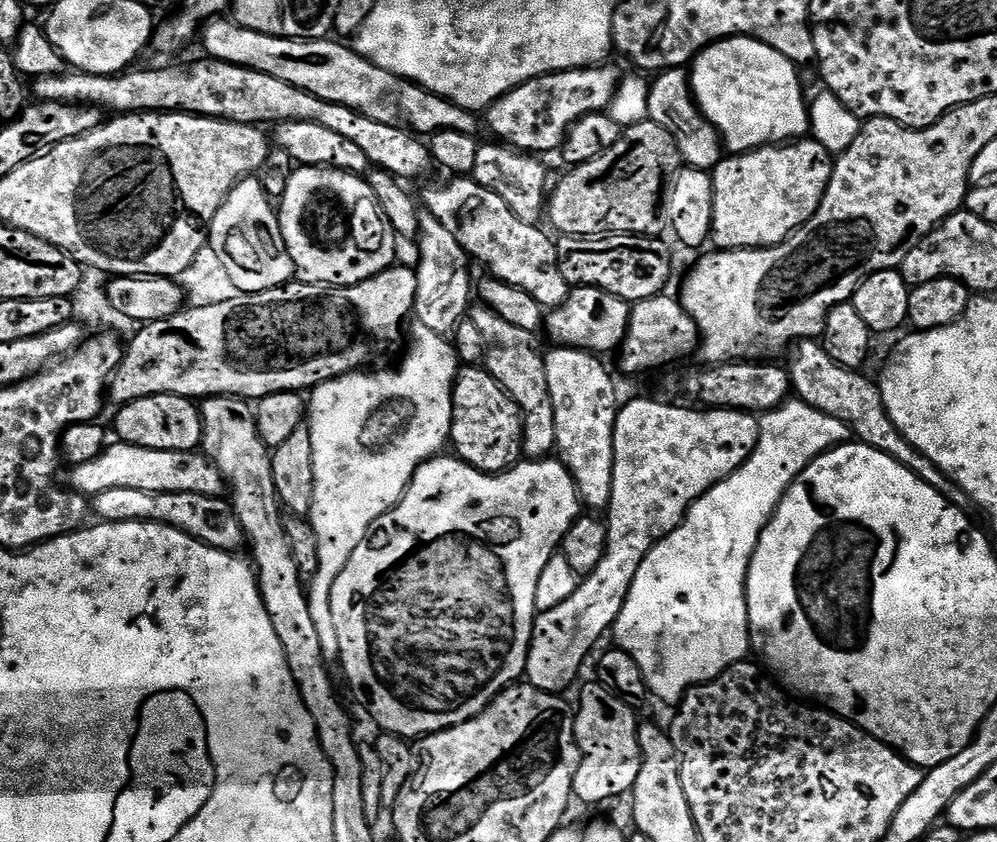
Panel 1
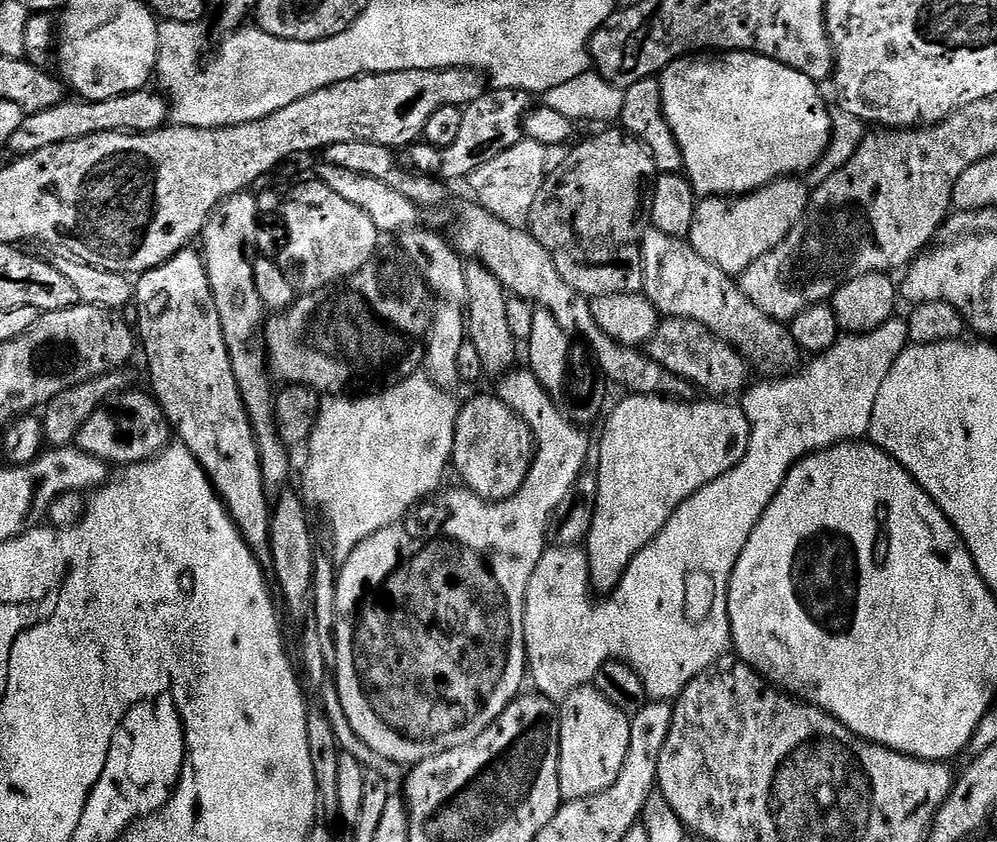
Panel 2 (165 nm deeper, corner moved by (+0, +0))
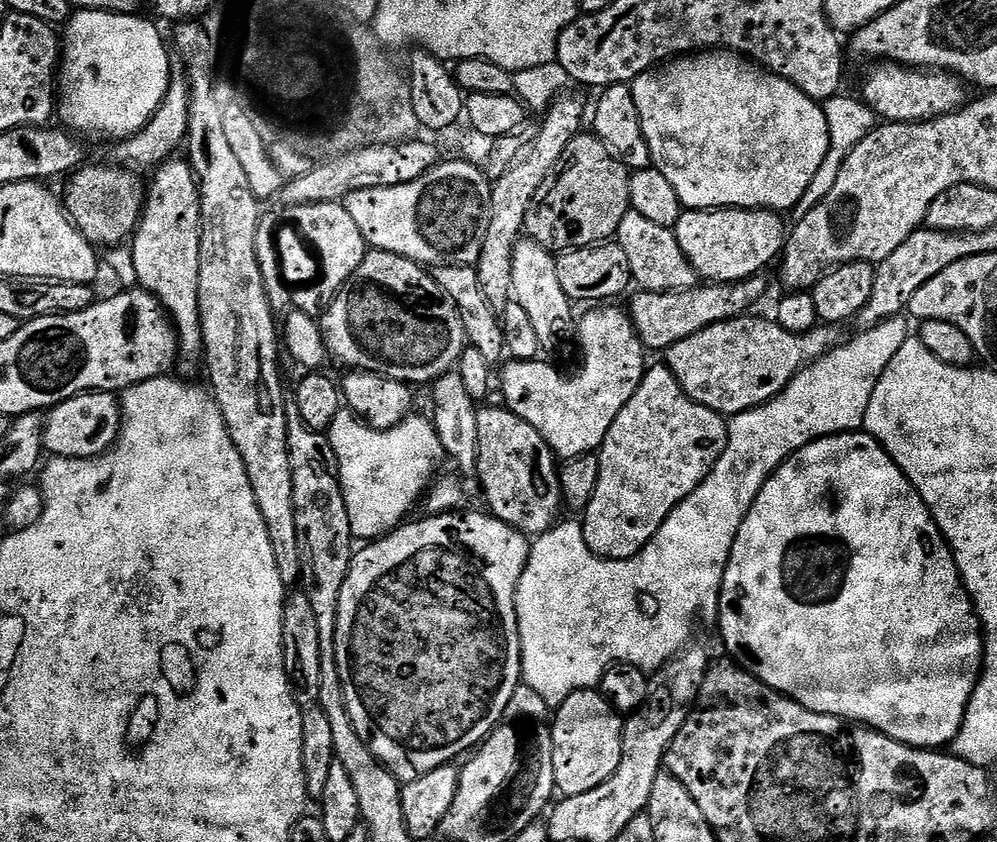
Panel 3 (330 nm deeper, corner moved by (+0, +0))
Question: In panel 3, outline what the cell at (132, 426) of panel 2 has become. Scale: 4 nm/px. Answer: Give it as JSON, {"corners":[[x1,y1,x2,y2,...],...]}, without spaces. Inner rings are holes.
{"corners":[[83,392,47,409,44,451,67,460,93,460,95,456,103,456,116,443,120,429,120,401,115,395,111,392]]}

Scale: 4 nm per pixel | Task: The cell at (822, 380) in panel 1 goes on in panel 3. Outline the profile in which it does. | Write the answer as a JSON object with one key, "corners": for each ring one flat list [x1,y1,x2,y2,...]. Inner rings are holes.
{"corners":[[629,211,618,226,614,237,615,243,626,250,626,262,630,262,632,279,646,292,682,292,686,288,695,288,698,277,694,266,682,254,678,246,675,231,666,226,658,226,642,218,642,214]]}

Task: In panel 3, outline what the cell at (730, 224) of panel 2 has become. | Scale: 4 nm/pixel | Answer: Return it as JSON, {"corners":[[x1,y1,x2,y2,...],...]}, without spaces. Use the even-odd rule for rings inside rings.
{"corners":[[714,208,681,211,675,226,678,246,694,266,701,281,734,284,751,276,759,276,768,263,784,251,785,217,766,208]]}

